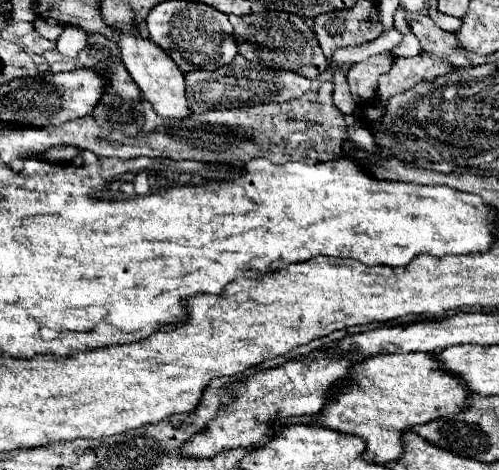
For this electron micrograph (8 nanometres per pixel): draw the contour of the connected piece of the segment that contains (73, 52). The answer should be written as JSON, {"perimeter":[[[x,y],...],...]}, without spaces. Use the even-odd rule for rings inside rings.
{"perimeter":[[[66,25],[60,35],[60,41],[56,41],[56,45],[62,55],[76,57],[80,53],[80,49],[86,45],[86,37],[88,37],[88,33],[82,27]]]}

